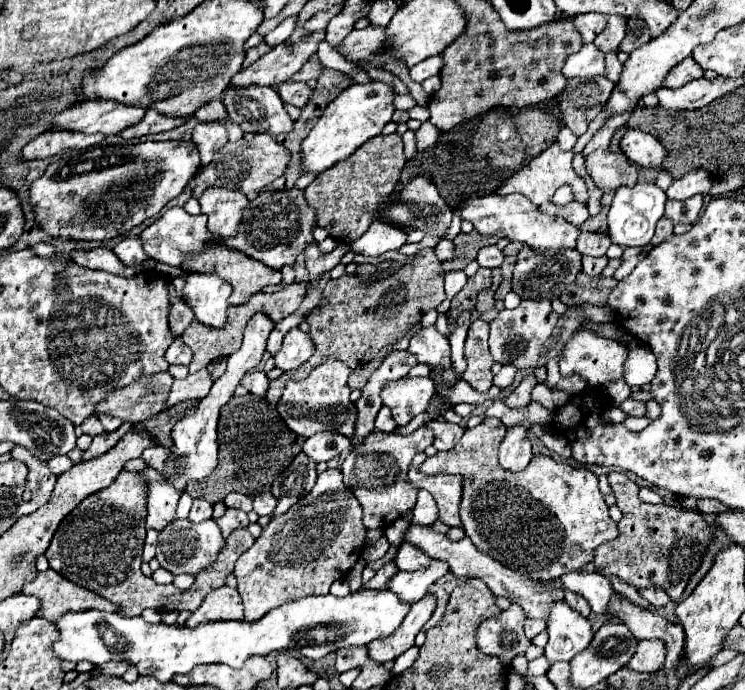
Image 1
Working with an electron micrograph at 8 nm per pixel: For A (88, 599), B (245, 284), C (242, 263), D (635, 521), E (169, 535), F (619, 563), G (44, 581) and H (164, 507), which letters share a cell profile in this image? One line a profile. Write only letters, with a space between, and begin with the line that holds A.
A G
B C
D F
E
H

